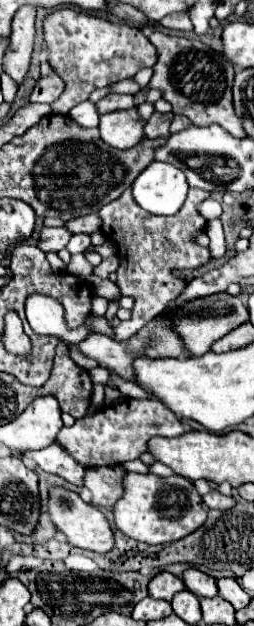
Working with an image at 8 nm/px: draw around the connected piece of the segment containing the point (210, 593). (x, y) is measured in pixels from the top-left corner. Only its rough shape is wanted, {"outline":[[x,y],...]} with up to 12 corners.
{"outline":[[187,568],[183,582],[195,596],[217,596],[215,578]]}

